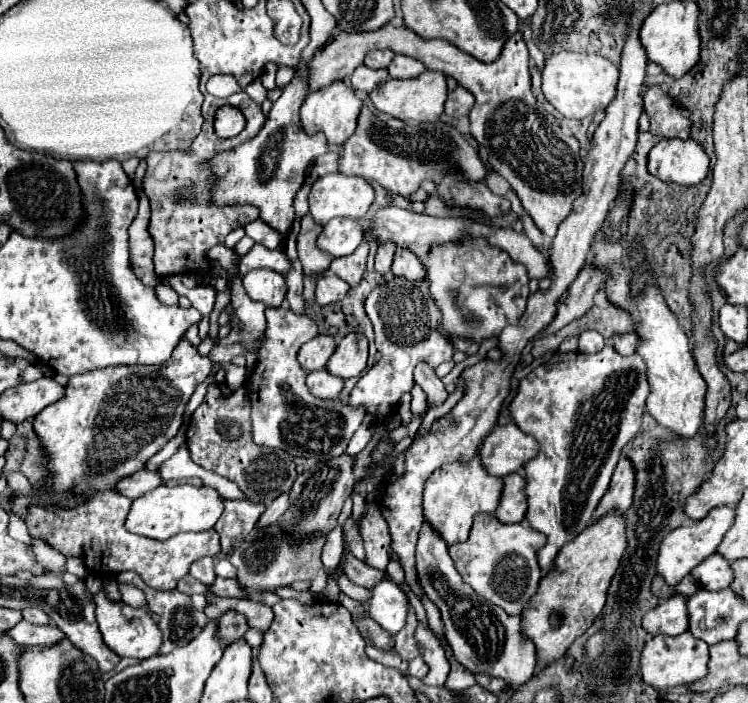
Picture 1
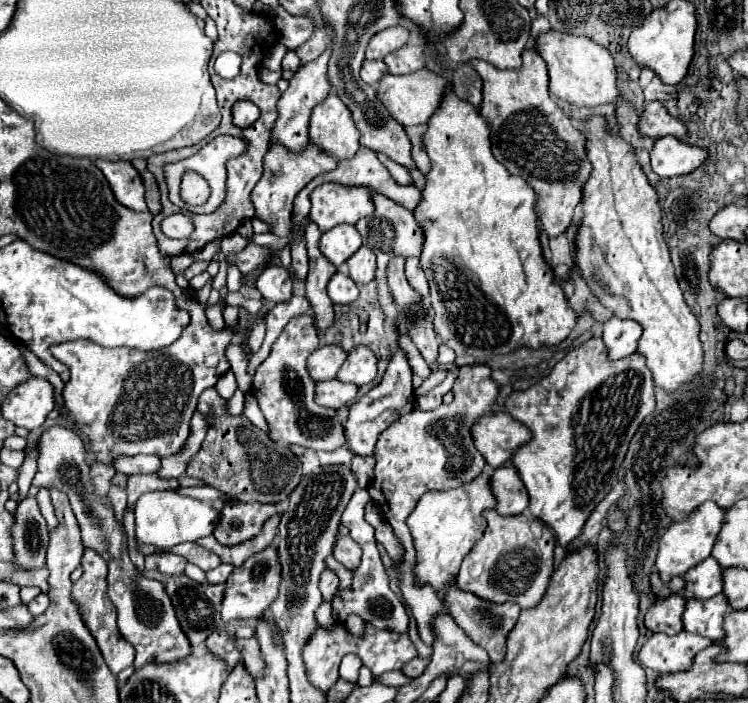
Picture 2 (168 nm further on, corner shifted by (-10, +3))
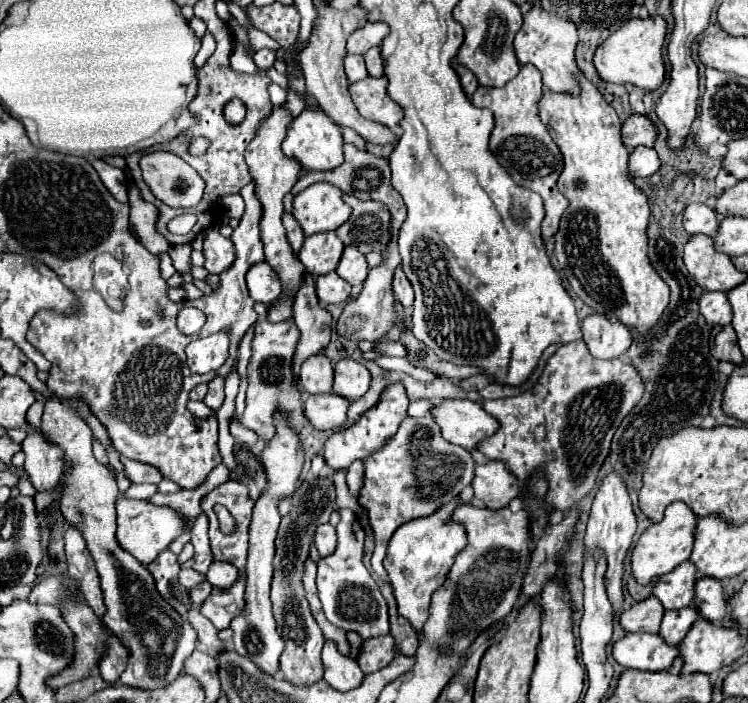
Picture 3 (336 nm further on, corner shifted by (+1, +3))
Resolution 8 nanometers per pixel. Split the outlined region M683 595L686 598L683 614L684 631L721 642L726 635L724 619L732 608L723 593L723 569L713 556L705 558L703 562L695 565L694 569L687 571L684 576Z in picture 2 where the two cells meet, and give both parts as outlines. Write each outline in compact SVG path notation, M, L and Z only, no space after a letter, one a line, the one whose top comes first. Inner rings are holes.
M709 556L688 570L684 576L684 597L706 600L723 593L723 569Z
M725 593L706 600L688 598L683 614L684 631L721 642L726 635L724 619L731 609Z

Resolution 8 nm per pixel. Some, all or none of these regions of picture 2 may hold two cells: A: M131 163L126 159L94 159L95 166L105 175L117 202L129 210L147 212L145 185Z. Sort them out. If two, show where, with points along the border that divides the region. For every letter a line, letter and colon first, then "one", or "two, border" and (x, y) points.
A: one

